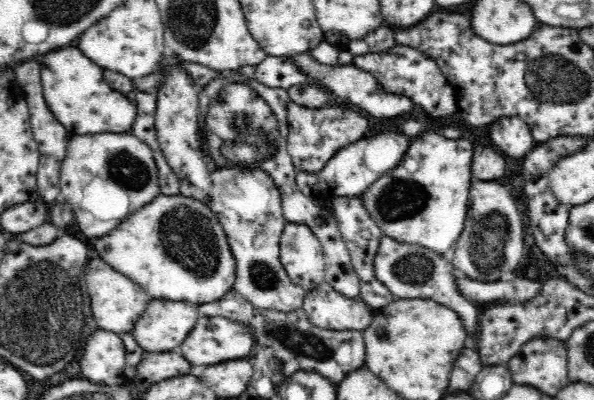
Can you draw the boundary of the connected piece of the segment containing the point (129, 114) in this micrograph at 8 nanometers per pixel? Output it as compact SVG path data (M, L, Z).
M74 45L56 49L38 58L43 96L50 111L66 127L66 131L72 133L70 136L130 132L137 116L136 105L118 90L106 85L102 79L102 69L84 57L77 47L72 47Z

